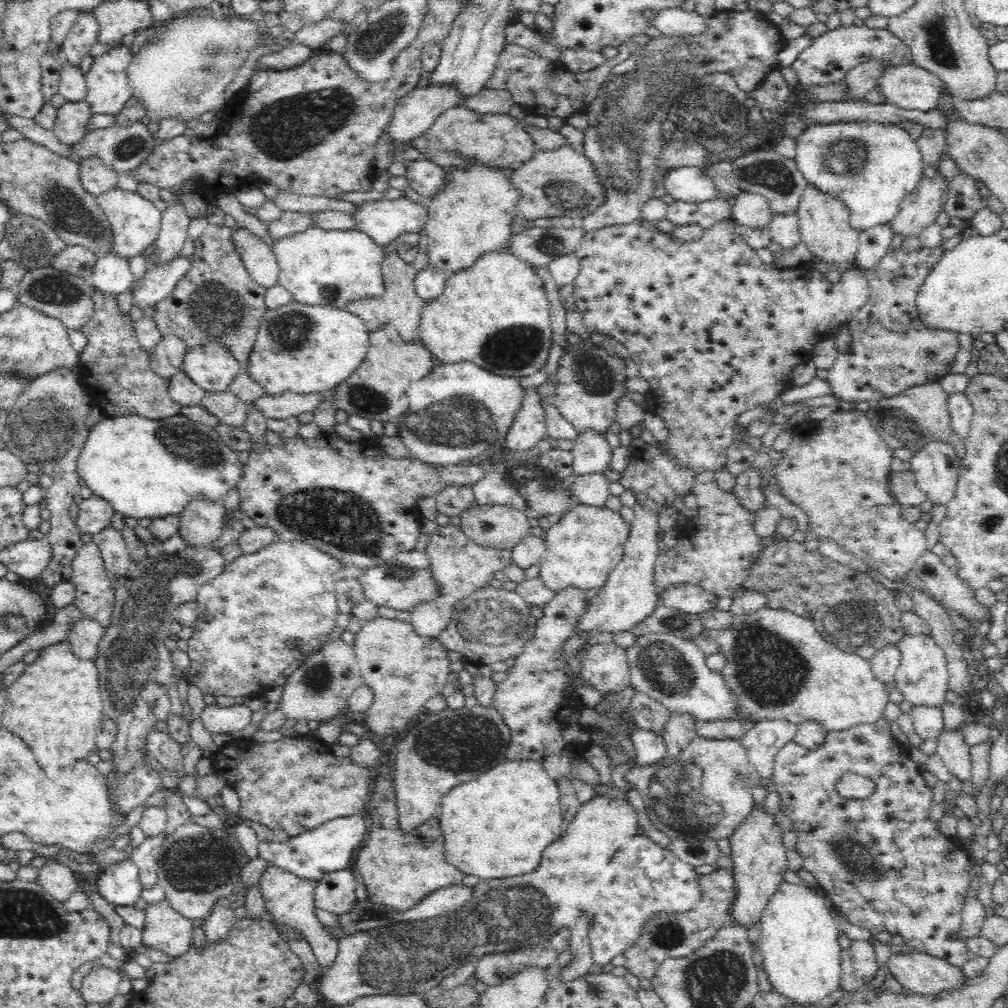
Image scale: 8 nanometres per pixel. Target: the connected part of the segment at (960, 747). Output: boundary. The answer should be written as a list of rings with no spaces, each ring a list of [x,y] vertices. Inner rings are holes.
[[[962,722],[962,726],[958,730],[954,730],[954,732],[949,730],[942,731],[937,738],[935,750],[935,754],[941,757],[949,772],[962,783],[968,782],[972,778],[970,774],[972,766],[970,746],[966,744],[963,735],[965,726],[965,722]]]

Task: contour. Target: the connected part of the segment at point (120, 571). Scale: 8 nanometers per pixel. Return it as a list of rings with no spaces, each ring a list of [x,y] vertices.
[[[110,525],[99,534],[93,535],[92,543],[98,545],[107,572],[118,578],[128,576],[134,563],[130,560],[128,546],[124,542],[121,532]]]

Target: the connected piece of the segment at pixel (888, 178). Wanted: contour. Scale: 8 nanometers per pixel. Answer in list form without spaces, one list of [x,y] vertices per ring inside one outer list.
[[[834,122],[832,124],[815,124],[809,125],[804,129],[796,138],[796,156],[795,163],[798,170],[804,175],[804,178],[809,184],[812,184],[818,191],[822,193],[830,193],[834,195],[836,199],[842,201],[849,212],[850,224],[862,232],[862,230],[868,230],[868,228],[874,228],[878,224],[888,224],[897,215],[899,206],[902,201],[906,199],[920,184],[922,180],[922,172],[924,172],[925,164],[920,152],[920,147],[917,142],[909,135],[906,129],[900,128],[898,124],[882,124],[881,122]]]

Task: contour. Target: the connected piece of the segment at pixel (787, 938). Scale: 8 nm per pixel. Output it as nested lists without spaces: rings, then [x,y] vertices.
[[[782,882],[778,891],[770,898],[769,904],[766,906],[764,913],[761,918],[761,927],[762,933],[759,939],[759,948],[762,952],[762,962],[763,970],[766,973],[767,979],[769,983],[786,998],[792,1000],[792,1005],[798,1005],[802,1007],[806,1006],[814,1006],[818,1004],[824,998],[828,998],[828,996],[832,996],[834,992],[838,992],[841,990],[840,988],[840,974],[842,974],[842,948],[840,947],[840,942],[838,942],[839,938],[839,929],[838,925],[835,924],[833,920],[832,910],[828,909],[826,906],[826,902],[824,902],[824,898],[820,895],[814,894],[814,891],[810,890],[810,888],[805,888],[804,886],[797,886],[796,884],[789,884],[788,882]]]

